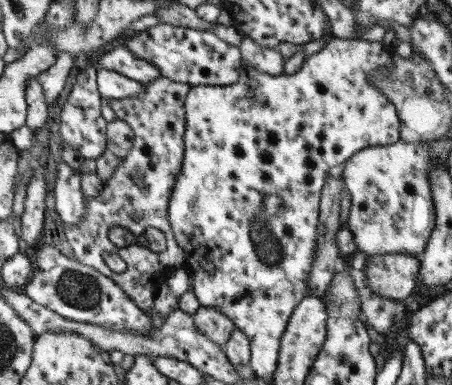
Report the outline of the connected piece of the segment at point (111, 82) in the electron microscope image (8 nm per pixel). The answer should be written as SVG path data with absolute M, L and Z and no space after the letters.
M105 68L98 69L97 83L100 95L102 95L104 100L135 97L146 92L146 84L138 80L132 80L114 70L106 70Z

